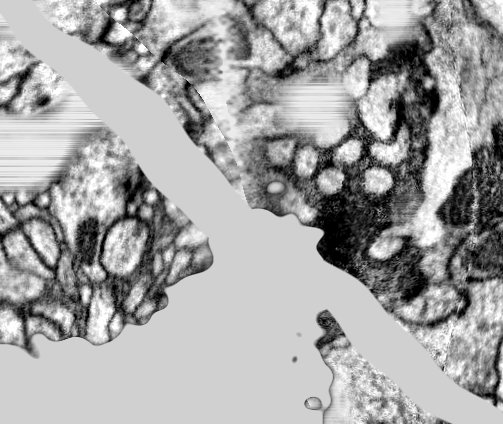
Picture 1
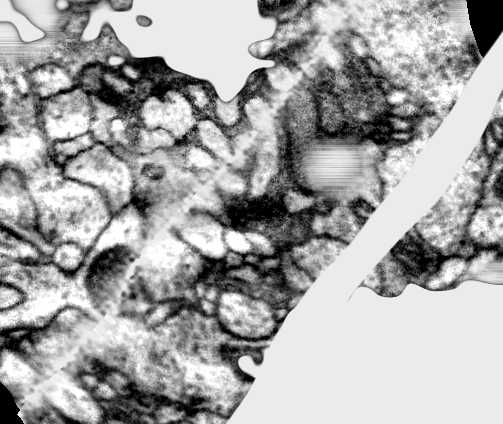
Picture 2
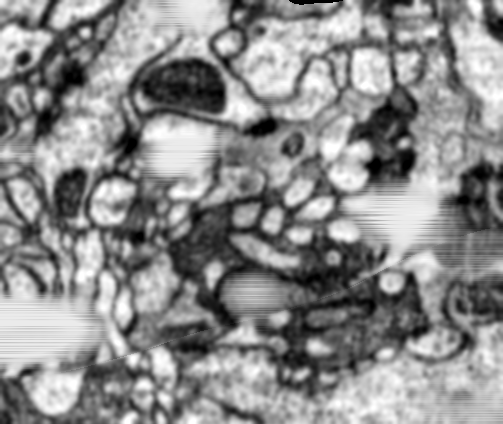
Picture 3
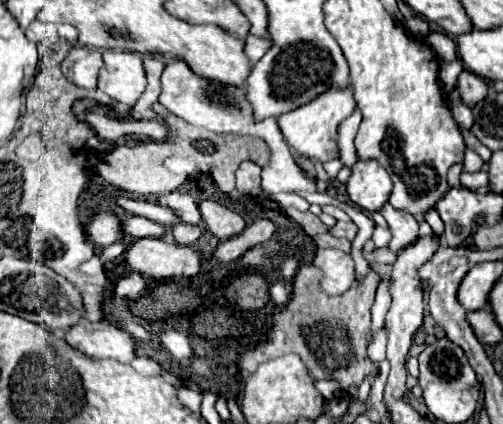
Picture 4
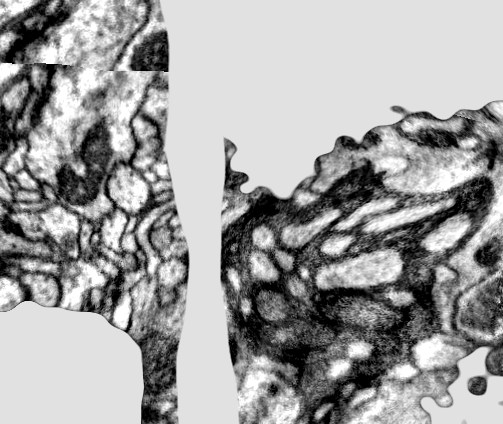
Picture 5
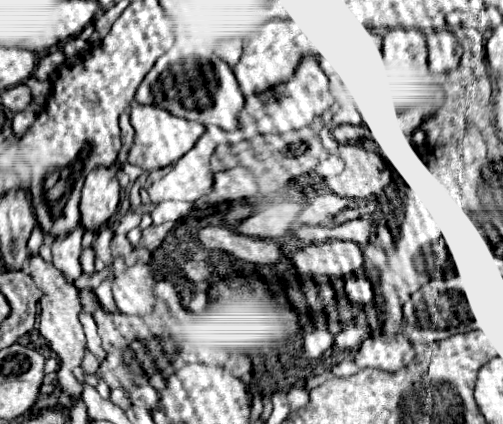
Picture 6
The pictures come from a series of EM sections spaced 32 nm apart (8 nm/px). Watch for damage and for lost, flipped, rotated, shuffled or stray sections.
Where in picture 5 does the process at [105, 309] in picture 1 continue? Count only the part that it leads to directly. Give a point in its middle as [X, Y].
[113, 225]

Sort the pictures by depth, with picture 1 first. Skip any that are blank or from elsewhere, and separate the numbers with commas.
1, 3, 2, 6, 4, 5

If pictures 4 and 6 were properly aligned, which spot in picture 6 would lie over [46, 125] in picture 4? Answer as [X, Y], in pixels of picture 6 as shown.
[462, 120]

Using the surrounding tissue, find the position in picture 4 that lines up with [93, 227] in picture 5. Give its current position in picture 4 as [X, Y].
[423, 217]

